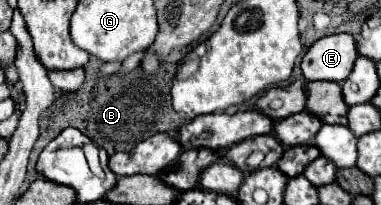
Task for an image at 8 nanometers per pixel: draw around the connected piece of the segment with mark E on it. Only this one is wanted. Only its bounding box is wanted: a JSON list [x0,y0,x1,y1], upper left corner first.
[302,34,356,82]

